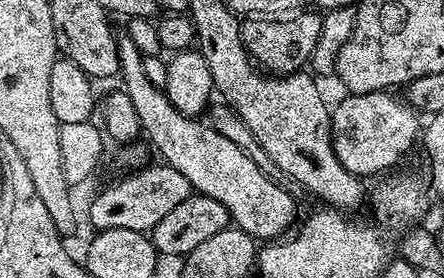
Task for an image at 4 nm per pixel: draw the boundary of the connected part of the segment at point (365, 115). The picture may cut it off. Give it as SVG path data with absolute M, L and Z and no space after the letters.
M384 90L381 92L356 92L354 94L347 94L344 95L344 100L340 102L339 105L332 107L330 109L329 115L331 118L331 149L334 150L334 152L337 154L337 162L341 162L341 166L345 170L349 170L351 173L353 173L355 176L360 178L368 178L367 176L375 176L378 174L378 172L386 173L388 170L386 168L391 168L394 166L395 163L398 162L399 159L402 158L403 155L406 154L407 151L410 150L411 147L416 147L417 144L417 137L420 135L421 132L421 120L420 117L417 115L414 108L411 107L410 104L404 102L402 99L399 100L392 94L390 91Z

